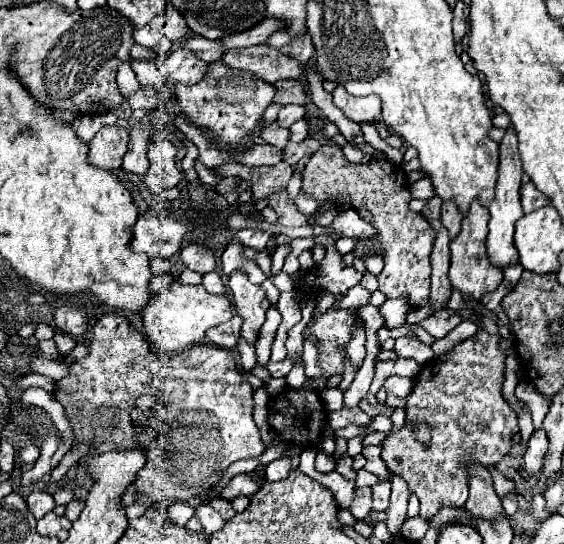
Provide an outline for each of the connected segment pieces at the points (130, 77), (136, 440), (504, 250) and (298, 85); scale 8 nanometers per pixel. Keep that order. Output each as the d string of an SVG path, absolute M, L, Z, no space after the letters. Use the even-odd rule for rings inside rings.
M127 62L119 66L116 81L117 84L119 84L119 92L121 92L125 98L129 98L133 92L137 92L137 90L141 88L141 84L139 84L135 72L131 70L131 64L127 64Z
M109 312L99 318L89 356L71 364L69 376L57 382L55 398L65 406L75 442L93 444L89 456L141 446L147 464L137 474L137 490L151 500L189 502L207 494L231 462L265 452L253 420L253 390L237 370L233 352L211 344L177 354L151 352L149 342L123 314ZM141 394L151 394L173 410L173 416L161 422L155 434L153 426L141 428L141 432L131 426L129 412Z
M509 126L503 140L499 142L499 178L497 178L495 198L489 204L491 220L489 220L489 236L487 236L487 254L489 254L491 262L499 268L519 262L517 248L513 244L513 232L515 232L515 222L525 214L521 208L521 196L519 196L521 176L523 176L523 168L521 168L521 160L519 160L519 152L517 152L517 136L515 136L513 126Z
M279 80L275 88L277 88L277 94L273 100L275 104L281 104L281 106L287 106L287 104L305 106L307 104L307 90L301 80Z

